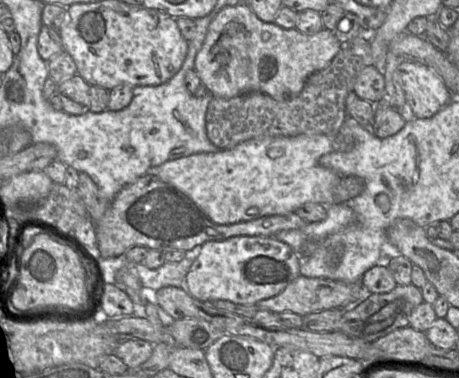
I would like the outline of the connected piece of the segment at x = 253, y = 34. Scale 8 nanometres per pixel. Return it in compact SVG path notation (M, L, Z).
M242 2L235 6L226 6L222 8L212 20L209 25L204 44L196 56L194 69L198 73L202 84L204 84L211 91L214 97L233 98L243 93L262 92L270 95L278 101L284 101L288 98L298 95L303 90L308 78L315 72L326 68L342 48L343 44L338 40L337 36L332 30L324 27L316 34L308 35L301 32L297 28L286 29L279 26L275 22L265 22L261 20L249 4Z

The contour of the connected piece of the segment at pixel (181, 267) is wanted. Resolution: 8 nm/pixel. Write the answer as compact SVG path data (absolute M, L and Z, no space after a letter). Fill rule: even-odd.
M183 259L180 262L166 262L157 269L149 269L142 263L127 262L127 267L132 275L137 275L142 287L148 287L155 291L163 287L181 287L193 261Z

